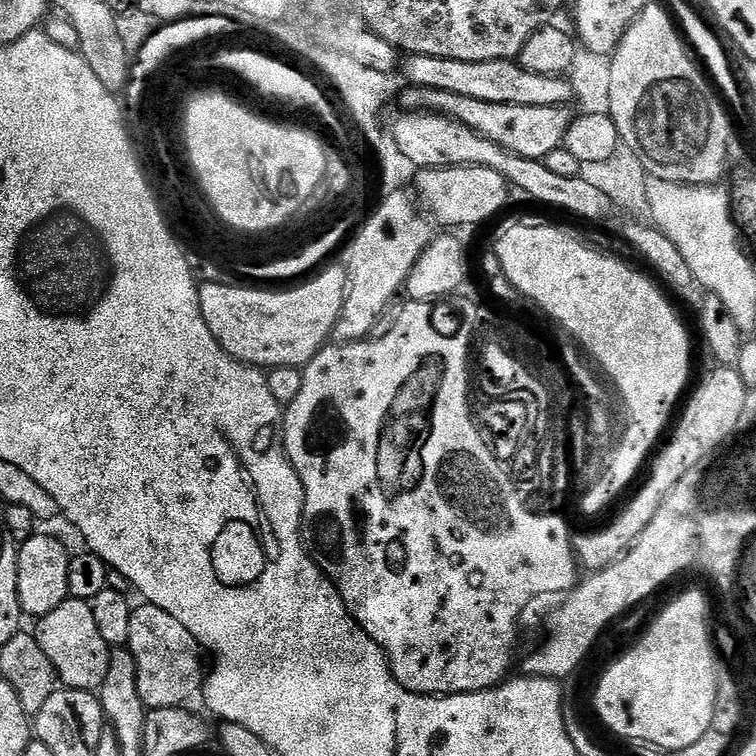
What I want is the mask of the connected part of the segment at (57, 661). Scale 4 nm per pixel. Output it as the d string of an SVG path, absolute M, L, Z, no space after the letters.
M87 600L62 601L58 610L50 610L50 614L39 617L35 621L34 635L38 646L50 658L59 683L66 688L96 692L106 678L106 670L110 666L112 652L106 638L102 638L94 619L94 610Z

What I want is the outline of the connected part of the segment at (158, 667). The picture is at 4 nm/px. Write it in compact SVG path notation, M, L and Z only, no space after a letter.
M147 602L133 607L130 618L130 638L126 645L134 654L134 662L138 666L138 694L144 707L178 708L187 705L192 695L201 691L206 679L206 664L200 661L202 649L199 642L166 610L158 610L158 606Z

